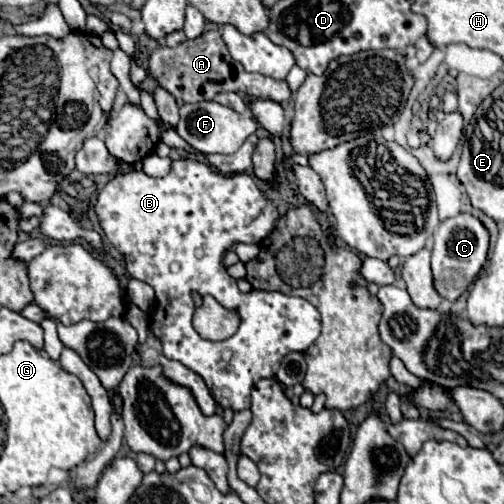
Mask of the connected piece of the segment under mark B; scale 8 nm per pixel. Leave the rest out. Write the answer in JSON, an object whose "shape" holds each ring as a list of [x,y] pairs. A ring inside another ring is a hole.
{"shape":[[[180,158],[174,160],[170,174],[164,178],[152,178],[136,170],[114,176],[100,190],[94,212],[108,242],[118,252],[124,254],[128,274],[136,280],[144,280],[154,288],[156,304],[154,310],[148,314],[148,318],[150,332],[162,342],[162,354],[166,358],[182,362],[198,376],[202,376],[202,380],[210,388],[212,398],[220,408],[224,410],[230,408],[234,412],[250,408],[250,392],[254,384],[262,378],[274,378],[276,368],[280,368],[280,362],[286,354],[294,350],[304,352],[320,336],[320,314],[308,300],[288,296],[282,292],[264,292],[264,290],[252,290],[244,294],[238,290],[236,280],[226,272],[222,264],[222,256],[232,244],[262,242],[278,220],[276,206],[262,196],[262,192],[248,174],[222,176],[220,172],[212,170],[212,166],[206,162],[198,162],[194,158]],[[192,290],[198,290],[202,296],[210,294],[224,308],[234,310],[240,316],[240,326],[236,334],[232,334],[228,340],[222,342],[202,340],[200,334],[192,328],[194,314],[194,302],[190,296]],[[224,348],[232,350],[230,362],[222,360]]]}

